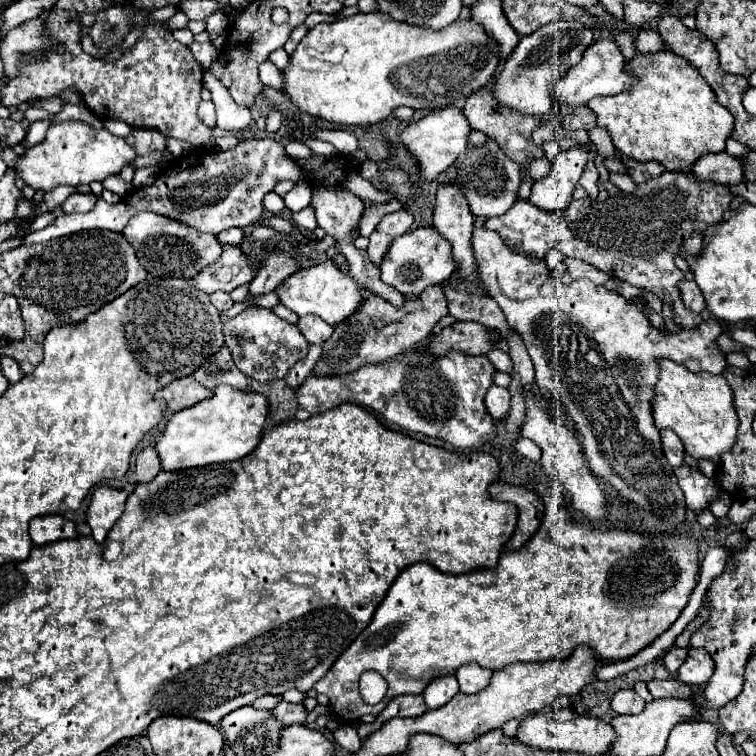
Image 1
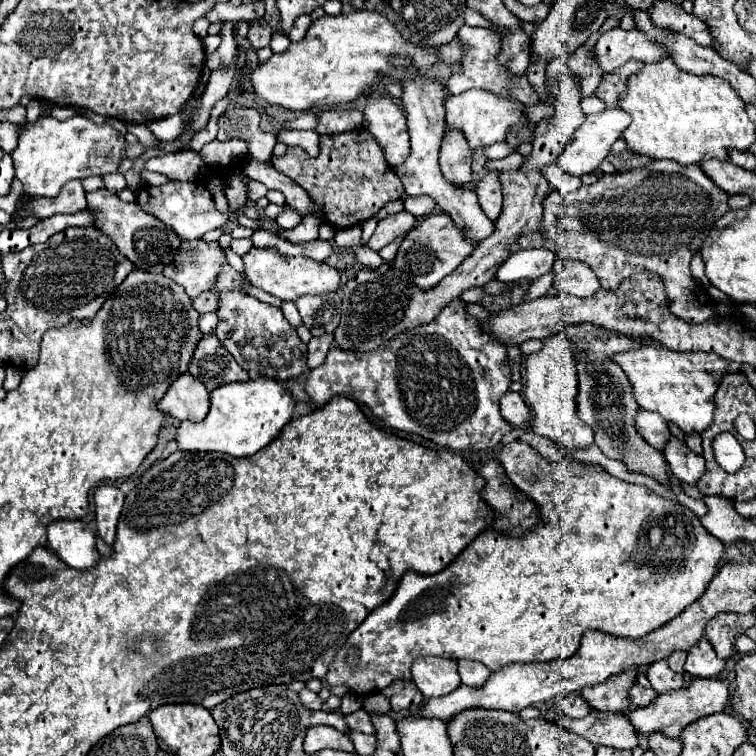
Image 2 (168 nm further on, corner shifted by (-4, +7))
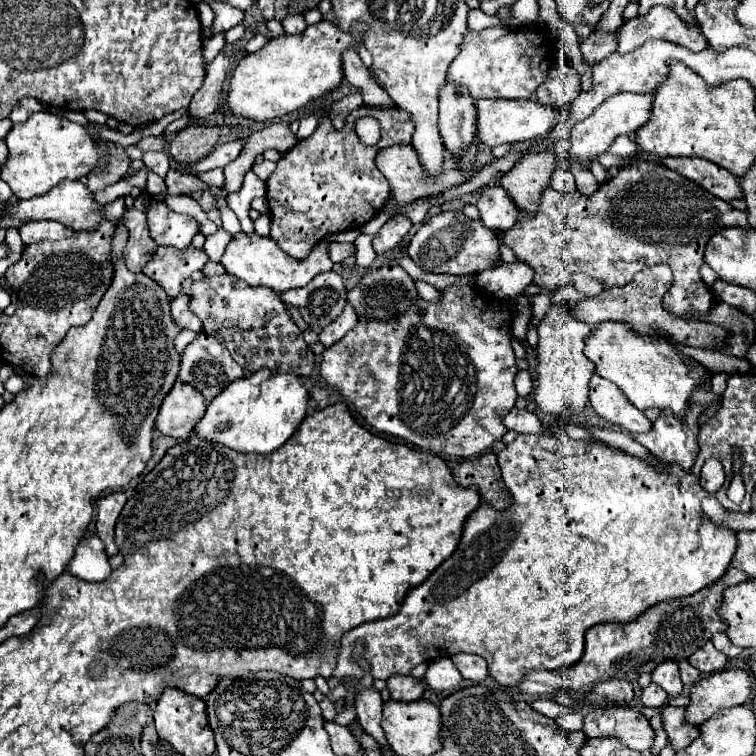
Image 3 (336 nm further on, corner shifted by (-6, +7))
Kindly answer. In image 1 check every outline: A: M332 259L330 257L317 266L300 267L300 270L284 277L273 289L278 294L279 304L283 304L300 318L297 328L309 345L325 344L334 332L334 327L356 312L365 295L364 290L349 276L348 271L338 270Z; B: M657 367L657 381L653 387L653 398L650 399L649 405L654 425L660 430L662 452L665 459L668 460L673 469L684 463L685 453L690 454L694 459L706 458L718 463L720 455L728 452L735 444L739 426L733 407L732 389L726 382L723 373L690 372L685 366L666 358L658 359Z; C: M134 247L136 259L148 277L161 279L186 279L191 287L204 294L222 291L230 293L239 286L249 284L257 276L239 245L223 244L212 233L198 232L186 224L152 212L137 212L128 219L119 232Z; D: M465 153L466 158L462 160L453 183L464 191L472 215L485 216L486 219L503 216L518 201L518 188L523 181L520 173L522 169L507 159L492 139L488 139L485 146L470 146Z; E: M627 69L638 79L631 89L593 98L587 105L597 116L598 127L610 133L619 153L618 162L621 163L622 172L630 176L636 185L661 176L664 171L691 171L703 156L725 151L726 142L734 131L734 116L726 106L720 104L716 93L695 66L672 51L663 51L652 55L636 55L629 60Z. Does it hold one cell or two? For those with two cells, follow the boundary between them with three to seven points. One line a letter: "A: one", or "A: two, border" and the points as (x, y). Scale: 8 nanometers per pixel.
A: two, border (299, 317), (307, 313), (313, 313), (333, 327)
B: two, border (660, 430), (663, 428), (670, 429), (681, 442), (685, 452)
C: two, border (221, 245), (219, 255), (214, 261), (208, 263), (186, 279)
D: one
E: two, border (619, 155), (627, 155), (638, 161), (653, 160), (661, 163), (665, 170)

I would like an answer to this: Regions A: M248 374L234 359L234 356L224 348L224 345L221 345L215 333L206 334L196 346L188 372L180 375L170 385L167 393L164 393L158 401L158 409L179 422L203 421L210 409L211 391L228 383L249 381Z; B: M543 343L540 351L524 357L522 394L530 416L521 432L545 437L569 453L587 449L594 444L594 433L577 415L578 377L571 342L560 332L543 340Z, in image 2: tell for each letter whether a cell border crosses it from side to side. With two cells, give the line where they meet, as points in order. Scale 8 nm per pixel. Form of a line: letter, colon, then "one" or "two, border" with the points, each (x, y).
A: two, border (187, 372), (198, 379), (210, 392)
B: one

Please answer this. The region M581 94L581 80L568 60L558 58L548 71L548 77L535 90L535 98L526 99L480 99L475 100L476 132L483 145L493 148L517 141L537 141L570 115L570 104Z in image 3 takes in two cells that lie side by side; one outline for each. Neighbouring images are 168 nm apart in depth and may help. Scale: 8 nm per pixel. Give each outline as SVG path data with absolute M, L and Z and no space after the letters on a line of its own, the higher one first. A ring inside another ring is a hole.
M558 58L548 71L548 77L535 90L539 103L553 105L555 108L569 108L574 99L581 94L581 80L568 60Z
M480 99L475 100L476 132L483 145L493 148L517 141L537 141L570 115L570 108L555 108L553 105L539 103L537 99Z

